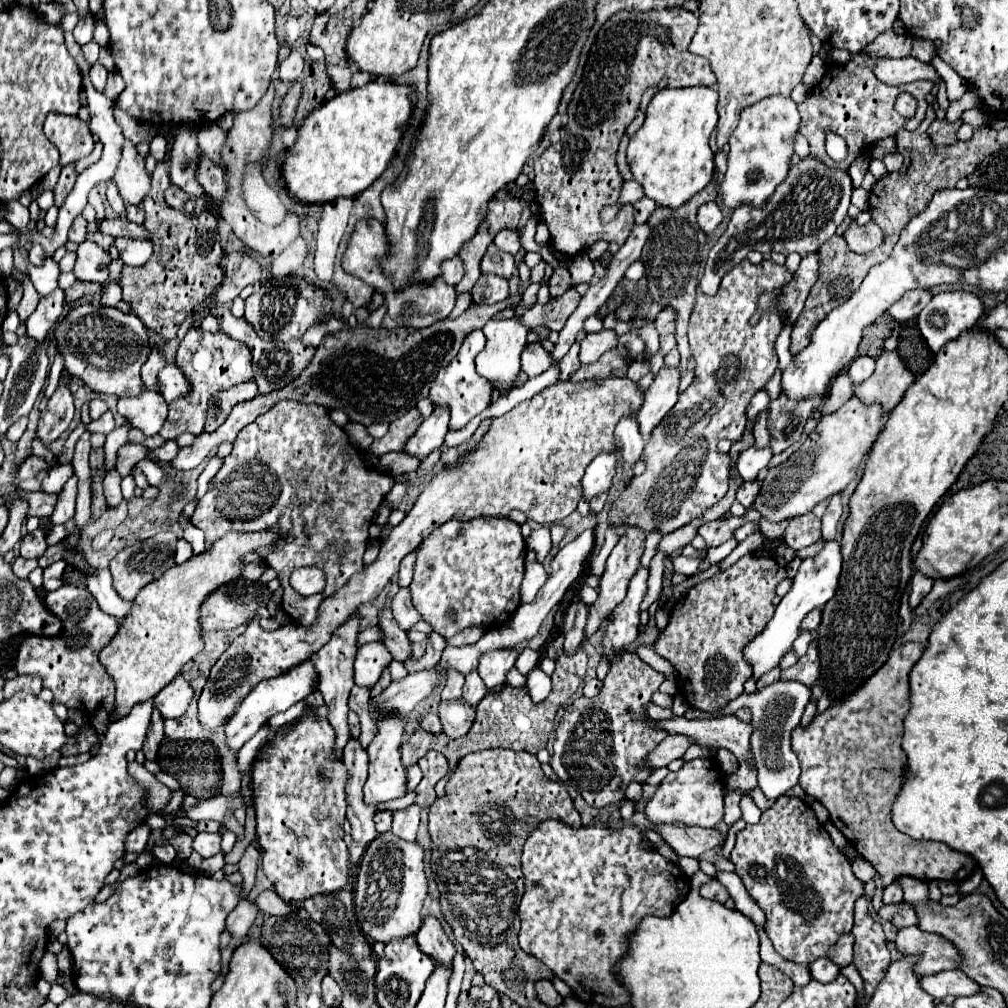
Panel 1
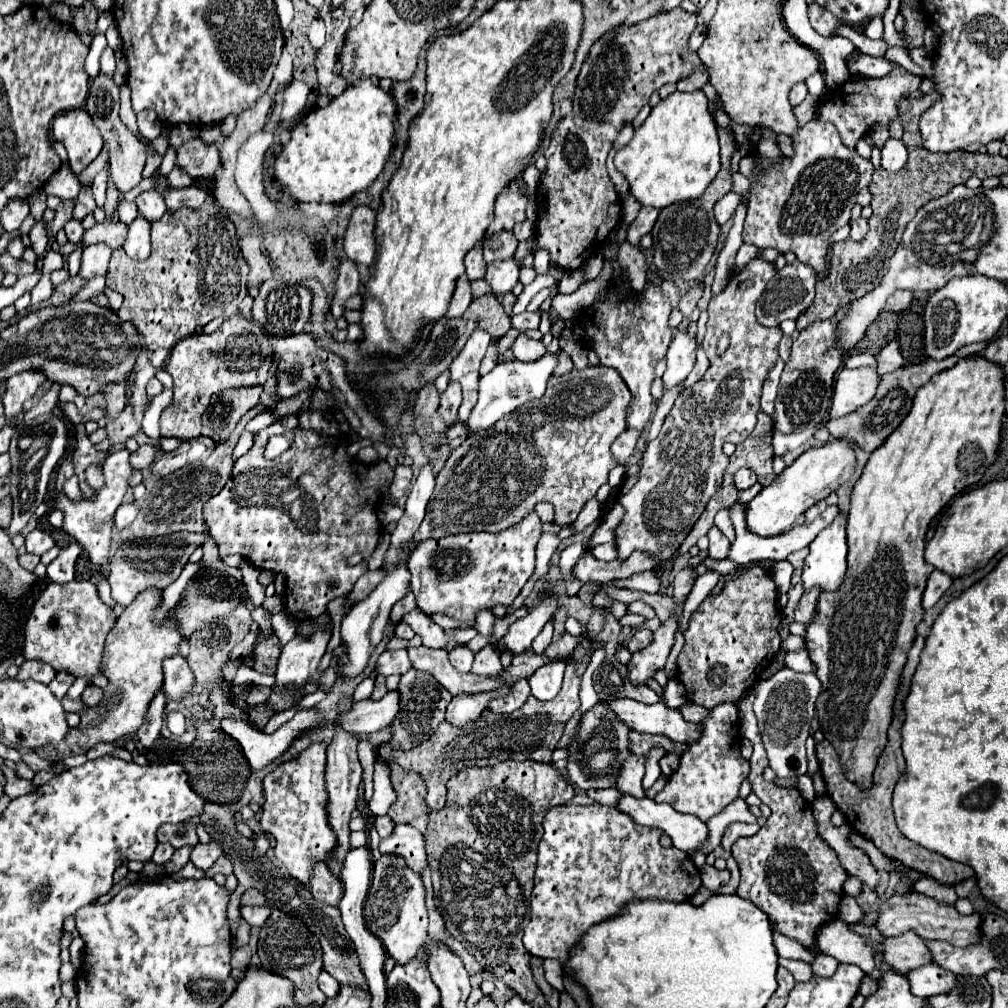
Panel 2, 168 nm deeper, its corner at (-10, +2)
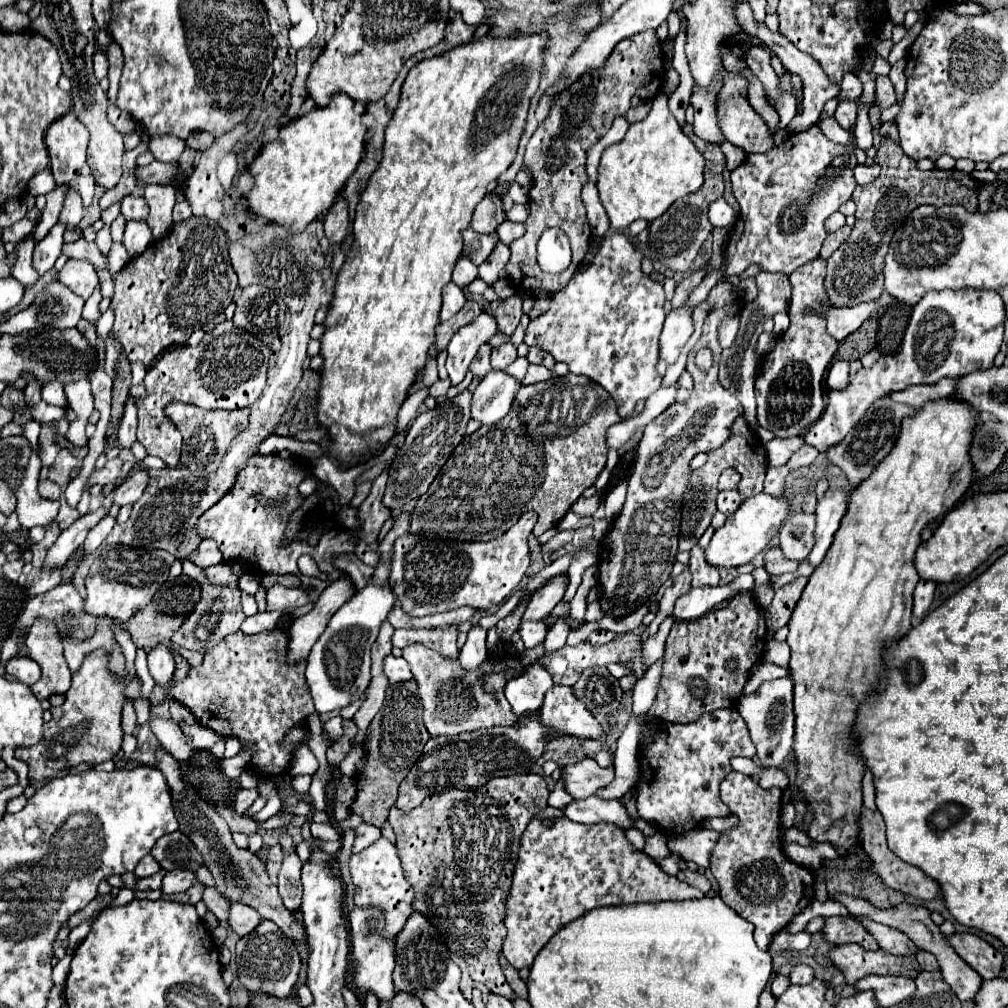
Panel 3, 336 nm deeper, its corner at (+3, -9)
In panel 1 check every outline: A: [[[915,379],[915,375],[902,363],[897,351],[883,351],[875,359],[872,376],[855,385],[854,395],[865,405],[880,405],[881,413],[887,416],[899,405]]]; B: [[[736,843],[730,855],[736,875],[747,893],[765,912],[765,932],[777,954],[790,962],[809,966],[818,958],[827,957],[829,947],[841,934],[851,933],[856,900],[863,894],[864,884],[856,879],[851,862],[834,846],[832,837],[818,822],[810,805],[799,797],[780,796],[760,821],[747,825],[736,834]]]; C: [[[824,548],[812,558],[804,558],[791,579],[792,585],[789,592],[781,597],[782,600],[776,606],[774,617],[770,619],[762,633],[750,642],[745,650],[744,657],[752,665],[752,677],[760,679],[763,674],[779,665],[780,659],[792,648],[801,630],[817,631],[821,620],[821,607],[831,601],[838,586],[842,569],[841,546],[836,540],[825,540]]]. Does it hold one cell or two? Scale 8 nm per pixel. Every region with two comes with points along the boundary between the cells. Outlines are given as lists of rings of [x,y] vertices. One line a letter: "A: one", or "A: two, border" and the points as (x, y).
A: one
B: one
C: two, border (820, 608), (813, 609), (800, 622), (799, 627), (801, 629)

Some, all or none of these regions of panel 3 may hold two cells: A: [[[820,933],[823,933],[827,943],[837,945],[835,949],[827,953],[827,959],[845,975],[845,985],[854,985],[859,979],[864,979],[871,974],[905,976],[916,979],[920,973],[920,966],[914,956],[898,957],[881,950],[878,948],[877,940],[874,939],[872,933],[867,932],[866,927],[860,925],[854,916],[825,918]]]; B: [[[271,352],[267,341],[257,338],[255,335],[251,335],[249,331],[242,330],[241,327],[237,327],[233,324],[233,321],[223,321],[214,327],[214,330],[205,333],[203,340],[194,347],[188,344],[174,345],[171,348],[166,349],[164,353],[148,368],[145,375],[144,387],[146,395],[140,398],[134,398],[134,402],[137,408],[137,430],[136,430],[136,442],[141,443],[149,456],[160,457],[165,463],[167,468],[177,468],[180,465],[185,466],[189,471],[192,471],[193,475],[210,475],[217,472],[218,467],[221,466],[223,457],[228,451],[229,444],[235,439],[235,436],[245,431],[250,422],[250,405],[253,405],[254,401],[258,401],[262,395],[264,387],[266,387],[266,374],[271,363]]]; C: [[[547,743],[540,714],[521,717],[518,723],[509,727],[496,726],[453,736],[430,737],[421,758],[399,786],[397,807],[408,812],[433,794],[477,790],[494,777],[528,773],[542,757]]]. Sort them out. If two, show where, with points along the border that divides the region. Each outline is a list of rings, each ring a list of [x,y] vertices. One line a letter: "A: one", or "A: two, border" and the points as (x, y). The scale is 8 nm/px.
A: two, border (837, 945), (855, 943), (867, 950), (875, 950), (877, 947)
B: two, border (249, 408), (206, 409), (181, 401), (170, 402), (163, 413), (180, 433), (181, 464)
C: one

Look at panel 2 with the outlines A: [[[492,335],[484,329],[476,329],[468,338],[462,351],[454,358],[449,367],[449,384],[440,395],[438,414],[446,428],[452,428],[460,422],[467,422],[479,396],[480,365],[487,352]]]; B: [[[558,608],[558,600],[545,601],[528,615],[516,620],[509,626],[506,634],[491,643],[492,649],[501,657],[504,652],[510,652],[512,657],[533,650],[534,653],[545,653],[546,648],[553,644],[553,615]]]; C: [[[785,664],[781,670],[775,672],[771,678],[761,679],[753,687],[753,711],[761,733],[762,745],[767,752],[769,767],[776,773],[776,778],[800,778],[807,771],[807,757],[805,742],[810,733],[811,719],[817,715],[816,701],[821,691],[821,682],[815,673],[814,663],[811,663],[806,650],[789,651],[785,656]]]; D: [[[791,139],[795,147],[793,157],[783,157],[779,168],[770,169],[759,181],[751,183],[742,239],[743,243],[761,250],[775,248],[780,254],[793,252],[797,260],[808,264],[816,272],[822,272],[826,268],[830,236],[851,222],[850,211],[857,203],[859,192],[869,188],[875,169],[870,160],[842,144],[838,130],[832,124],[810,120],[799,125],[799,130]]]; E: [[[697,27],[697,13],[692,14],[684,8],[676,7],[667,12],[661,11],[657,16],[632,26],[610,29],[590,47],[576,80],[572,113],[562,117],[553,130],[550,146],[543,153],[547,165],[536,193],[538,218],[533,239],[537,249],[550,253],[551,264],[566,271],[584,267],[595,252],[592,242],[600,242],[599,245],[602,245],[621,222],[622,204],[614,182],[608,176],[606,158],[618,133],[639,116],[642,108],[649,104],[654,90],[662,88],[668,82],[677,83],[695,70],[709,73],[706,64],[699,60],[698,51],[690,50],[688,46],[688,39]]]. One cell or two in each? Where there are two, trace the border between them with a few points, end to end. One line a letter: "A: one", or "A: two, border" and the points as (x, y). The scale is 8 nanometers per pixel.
A: two, border (449, 383), (455, 382), (462, 392), (461, 402), (458, 406), (459, 420)
B: two, border (551, 620), (541, 628), (531, 641), (531, 649)
C: two, border (784, 666), (795, 671), (812, 671), (814, 673)
D: one
E: one

